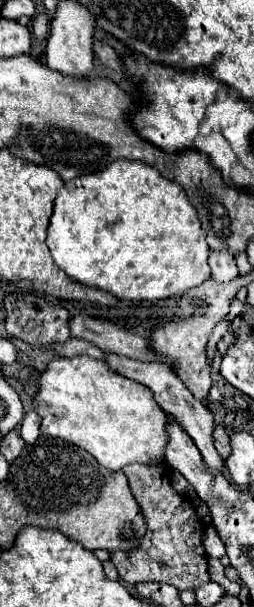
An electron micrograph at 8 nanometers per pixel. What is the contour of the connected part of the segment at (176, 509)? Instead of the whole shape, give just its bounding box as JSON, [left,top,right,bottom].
[112,465,210,589]

